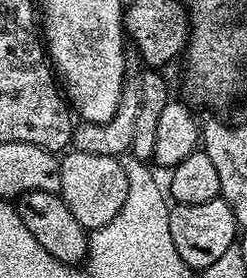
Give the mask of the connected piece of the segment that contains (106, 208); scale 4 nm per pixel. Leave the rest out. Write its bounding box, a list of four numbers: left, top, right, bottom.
[60,149,128,232]

